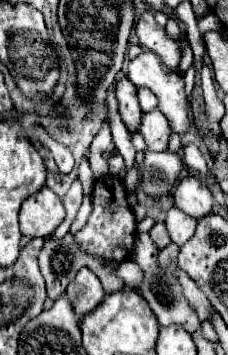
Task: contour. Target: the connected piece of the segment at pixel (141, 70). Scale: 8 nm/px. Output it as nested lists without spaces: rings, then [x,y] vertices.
[[[146,51],[130,61],[128,79],[136,87],[148,87],[158,97],[160,111],[166,115],[174,133],[184,135],[190,129],[194,117],[180,73],[166,73],[160,59],[154,53]]]

